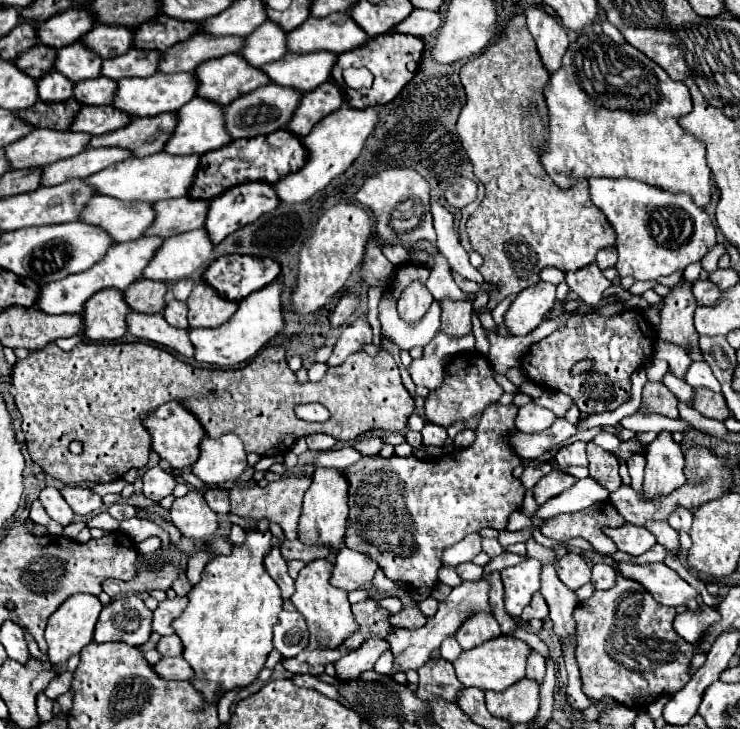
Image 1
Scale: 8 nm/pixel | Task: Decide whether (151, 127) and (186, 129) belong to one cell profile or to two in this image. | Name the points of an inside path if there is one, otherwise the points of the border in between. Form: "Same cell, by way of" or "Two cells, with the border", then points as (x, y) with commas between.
Two cells, with the border (163, 151), (166, 141), (169, 140), (171, 134), (173, 133), (173, 130), (175, 130), (176, 113)

